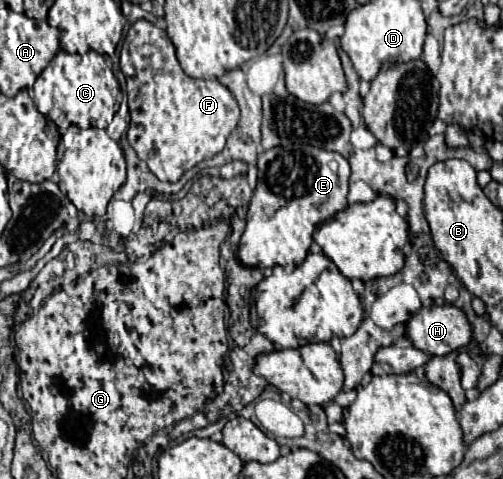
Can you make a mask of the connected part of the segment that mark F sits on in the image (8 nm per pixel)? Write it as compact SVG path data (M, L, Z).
M143 19L133 23L121 47L121 71L127 79L131 115L127 141L157 179L175 183L199 161L223 151L229 133L237 127L239 105L217 79L205 81L185 75L163 29Z

